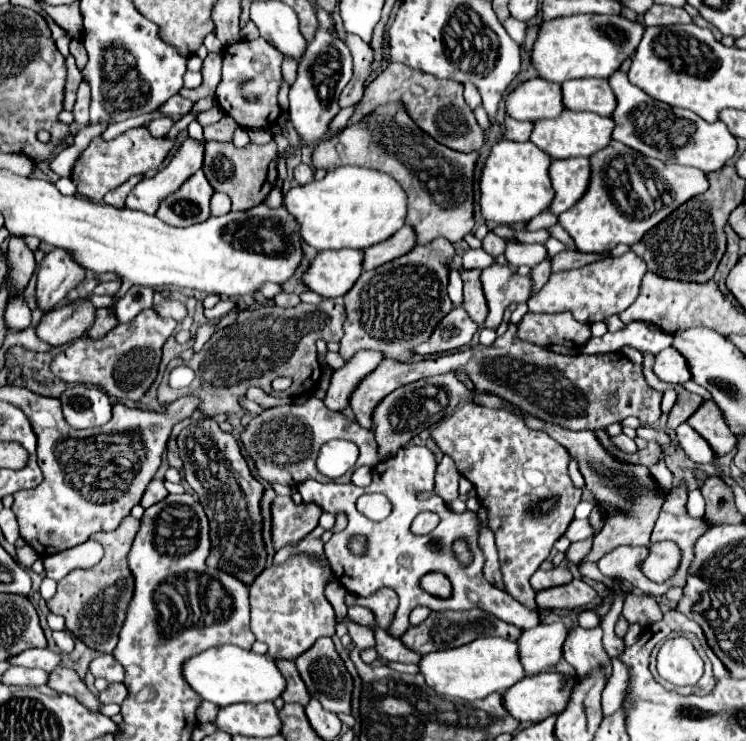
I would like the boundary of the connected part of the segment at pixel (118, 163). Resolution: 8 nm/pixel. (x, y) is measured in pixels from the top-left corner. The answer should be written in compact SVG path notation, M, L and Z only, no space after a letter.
M146 126L130 128L110 142L94 138L90 142L90 146L80 154L80 158L76 160L74 170L72 170L72 180L78 188L78 194L82 194L82 196L86 196L94 202L102 202L106 192L124 184L130 176L146 174L150 170L156 170L164 162L164 158L168 156L174 142L176 142L174 138L154 138L154 136L150 136Z

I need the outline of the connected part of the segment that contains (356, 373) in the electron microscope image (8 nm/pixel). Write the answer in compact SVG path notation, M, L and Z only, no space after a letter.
M362 350L354 358L350 358L344 368L334 372L324 404L334 412L342 412L348 406L354 388L358 388L358 384L366 378L366 374L374 372L380 360L382 354L374 350Z

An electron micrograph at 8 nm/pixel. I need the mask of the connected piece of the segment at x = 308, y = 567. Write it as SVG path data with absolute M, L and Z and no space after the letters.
M294 554L282 564L272 564L250 586L250 628L256 640L268 646L268 656L276 660L296 660L318 638L334 636L334 608L324 596L324 586L332 580L332 568L320 564L312 554Z

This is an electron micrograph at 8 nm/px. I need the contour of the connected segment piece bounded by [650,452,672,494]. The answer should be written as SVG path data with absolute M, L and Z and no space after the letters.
M662 452L662 456L660 456L660 460L650 468L650 472L652 472L652 476L654 476L654 480L658 482L658 486L660 486L660 490L664 492L664 494L668 494L670 492L670 486L672 486L672 474L670 474L670 470L666 468L666 464L664 464L664 452Z

